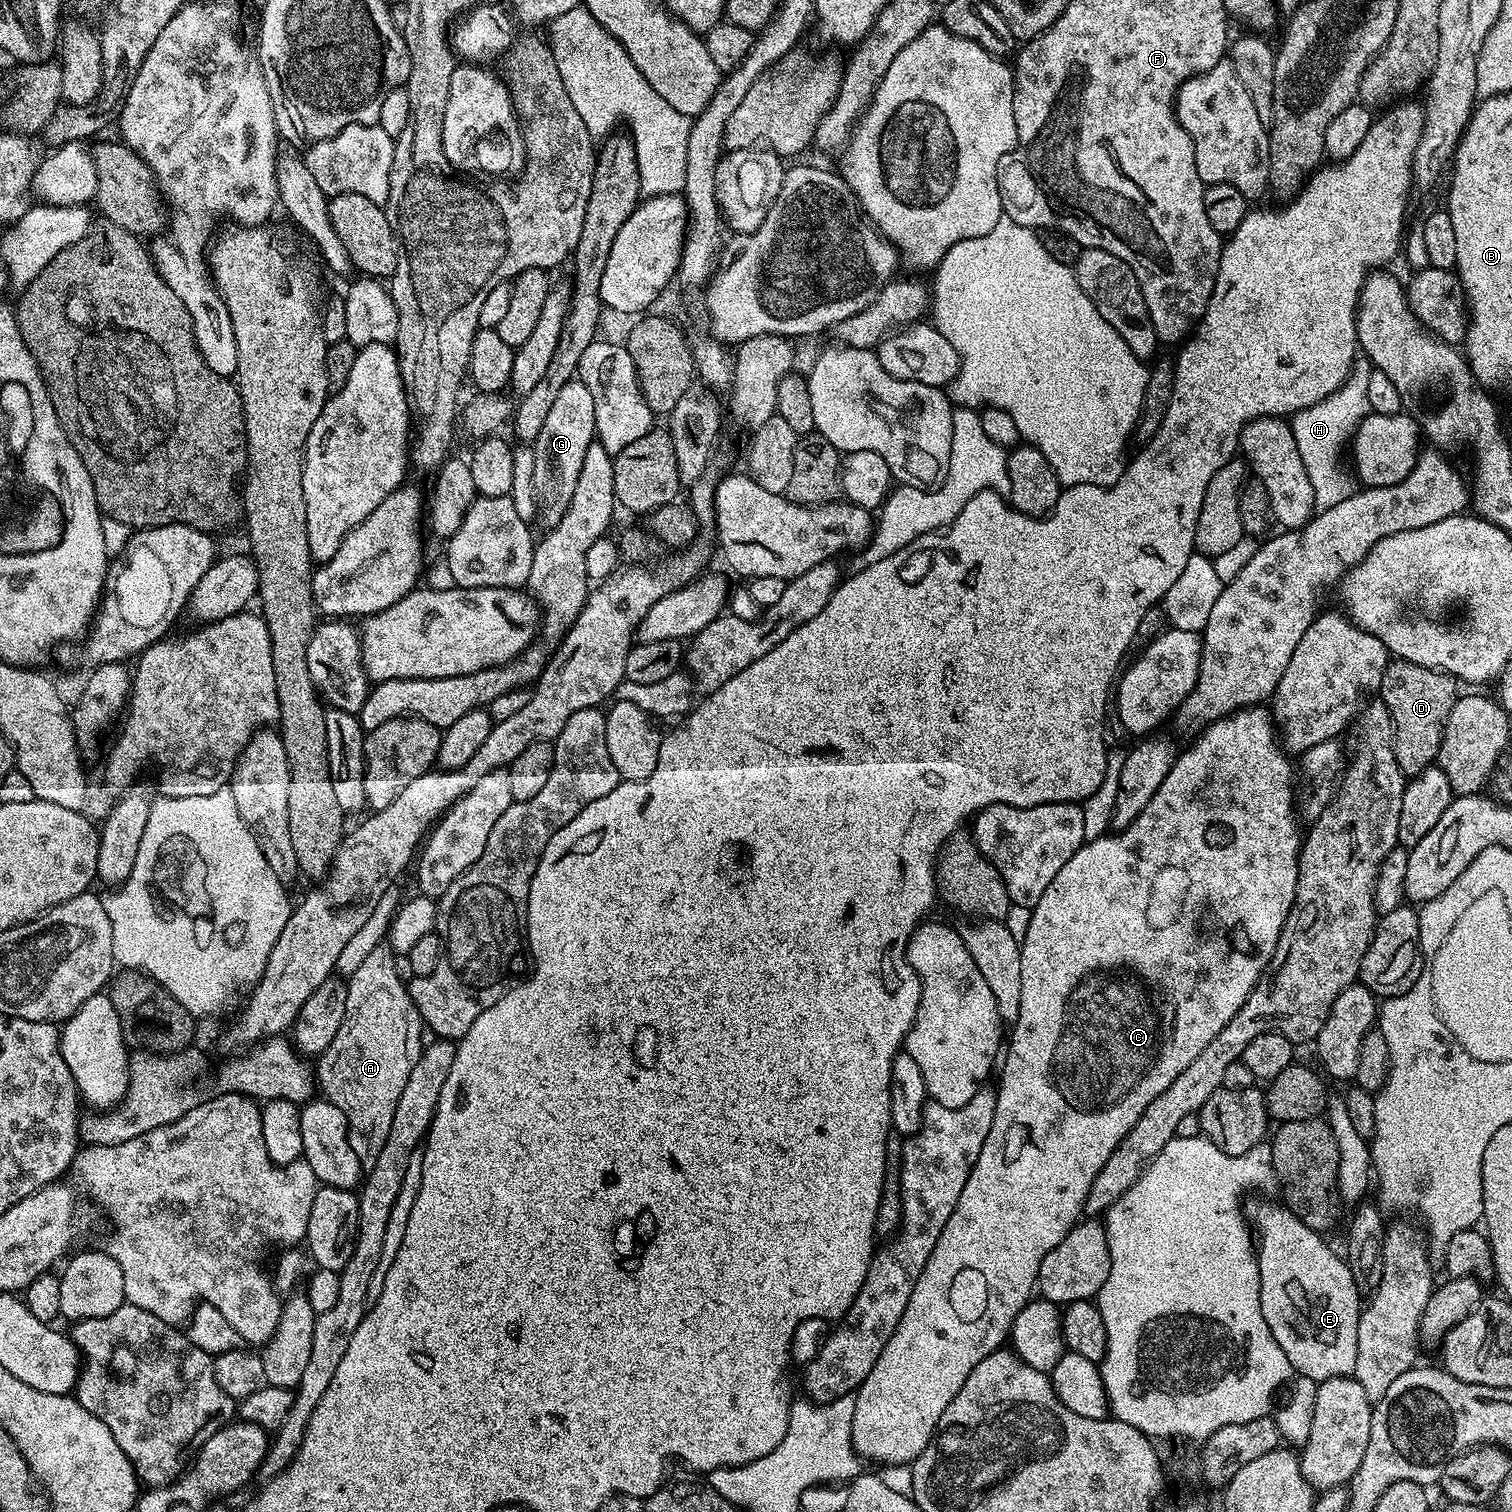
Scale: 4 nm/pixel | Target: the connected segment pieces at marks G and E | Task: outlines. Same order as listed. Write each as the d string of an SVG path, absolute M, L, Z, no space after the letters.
M573 378L558 390L558 398L554 398L554 403L548 415L546 422L542 426L541 433L534 441L534 484L536 486L536 497L538 499L538 520L544 523L545 529L551 529L558 526L560 520L566 514L570 506L570 498L574 498L574 486L578 483L578 474L582 471L582 458L586 458L586 450L594 443L596 435L596 423L594 422L594 398L590 390L578 378Z
M1264 1204L1260 1208L1260 1225L1255 1225L1254 1232L1258 1237L1258 1251L1256 1261L1258 1262L1258 1274L1260 1275L1260 1297L1262 1298L1262 1318L1266 1318L1266 1324L1270 1326L1270 1334L1274 1334L1274 1342L1282 1346L1286 1358L1290 1358L1290 1366L1296 1376L1314 1378L1317 1382L1338 1378L1339 1376L1350 1376L1356 1371L1356 1359L1358 1358L1358 1318L1362 1307L1362 1291L1354 1282L1354 1277L1348 1268L1348 1261L1338 1251L1335 1252L1327 1244L1321 1233L1315 1232L1310 1226L1306 1226L1292 1213L1292 1209L1280 1204Z

